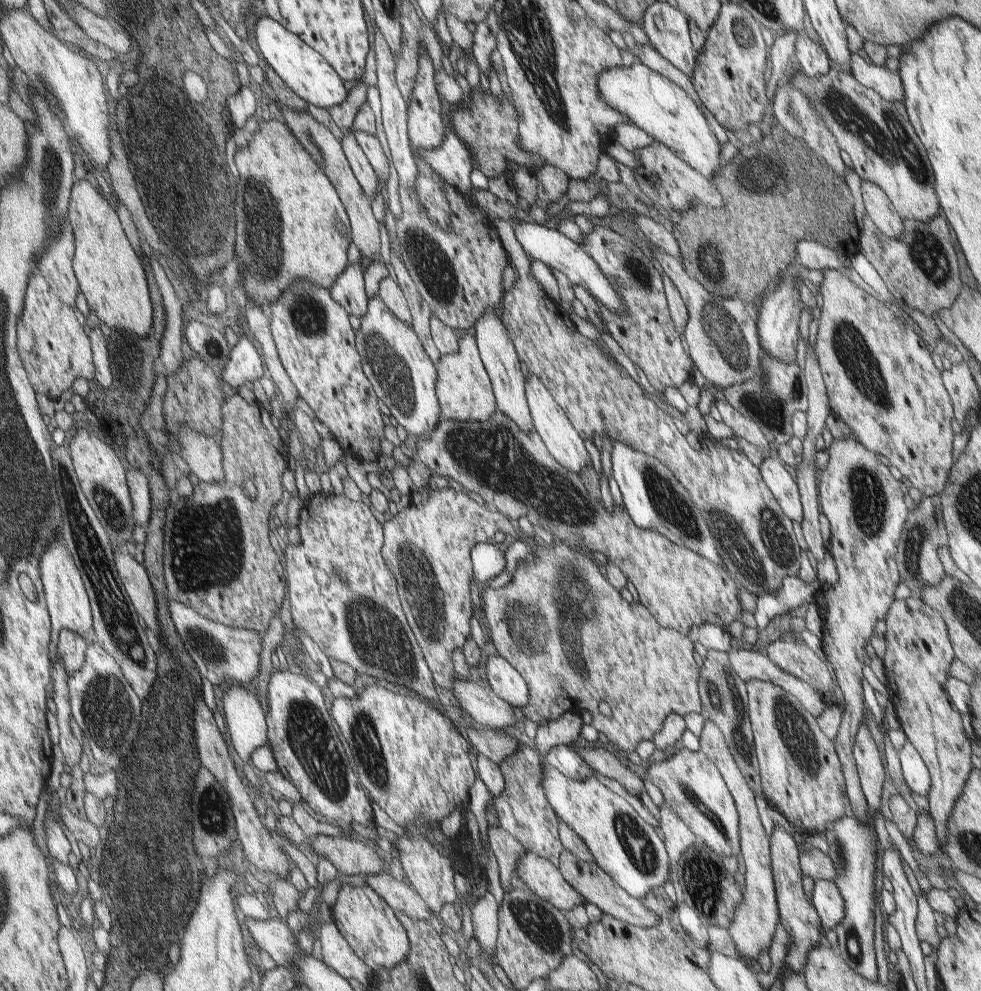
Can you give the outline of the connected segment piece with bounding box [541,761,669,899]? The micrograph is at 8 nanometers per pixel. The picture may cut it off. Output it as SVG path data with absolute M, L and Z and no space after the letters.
M542 761L541 765L541 790L547 804L558 820L565 822L583 839L595 864L633 898L641 899L649 890L662 886L669 870L664 844L633 806L593 776L572 780L547 762Z

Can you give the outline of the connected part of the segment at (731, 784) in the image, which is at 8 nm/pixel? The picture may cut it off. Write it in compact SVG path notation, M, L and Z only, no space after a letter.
M705 720L702 726L699 739L699 750L706 754L706 757L712 761L715 768L719 771L723 782L730 791L735 801L738 812L739 822L739 846L741 860L743 860L743 884L745 891L742 894L742 900L737 905L733 920L729 923L728 931L735 950L741 954L739 960L749 968L749 962L757 962L757 953L760 950L769 952L769 944L775 932L775 926L779 924L777 916L777 902L775 902L775 888L773 888L773 876L771 874L771 858L769 852L769 836L765 834L761 826L758 810L754 801L754 794L749 788L745 778L731 752L727 749L723 736L717 726L711 720Z

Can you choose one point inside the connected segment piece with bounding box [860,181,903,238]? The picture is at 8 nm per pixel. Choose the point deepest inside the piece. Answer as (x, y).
(882, 213)

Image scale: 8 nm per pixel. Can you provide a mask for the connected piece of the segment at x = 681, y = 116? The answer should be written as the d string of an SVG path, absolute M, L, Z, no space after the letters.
M634 60L630 66L615 66L603 72L598 78L598 89L603 102L623 114L627 122L641 128L653 141L663 144L695 172L706 178L714 176L720 167L719 142L695 102L691 102L677 84Z

